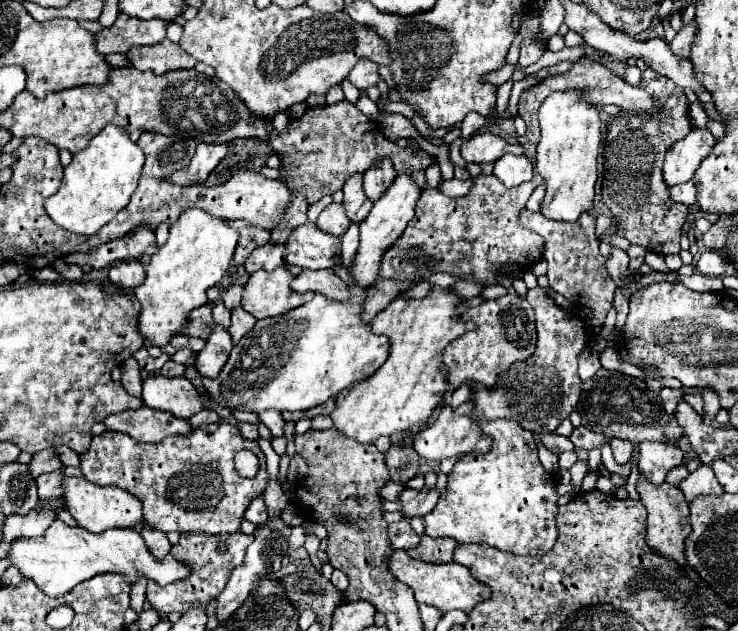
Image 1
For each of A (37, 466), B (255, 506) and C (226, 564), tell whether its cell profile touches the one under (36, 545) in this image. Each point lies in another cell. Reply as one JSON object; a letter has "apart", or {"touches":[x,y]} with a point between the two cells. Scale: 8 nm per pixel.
{"A":"apart","B":"apart","C":{"touches":[176,580]}}

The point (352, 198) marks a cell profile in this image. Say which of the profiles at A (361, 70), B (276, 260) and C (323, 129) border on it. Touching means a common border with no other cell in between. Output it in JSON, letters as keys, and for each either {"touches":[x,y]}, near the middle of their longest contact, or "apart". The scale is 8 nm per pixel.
{"A":"apart","B":"apart","C":{"touches":[349,177]}}

